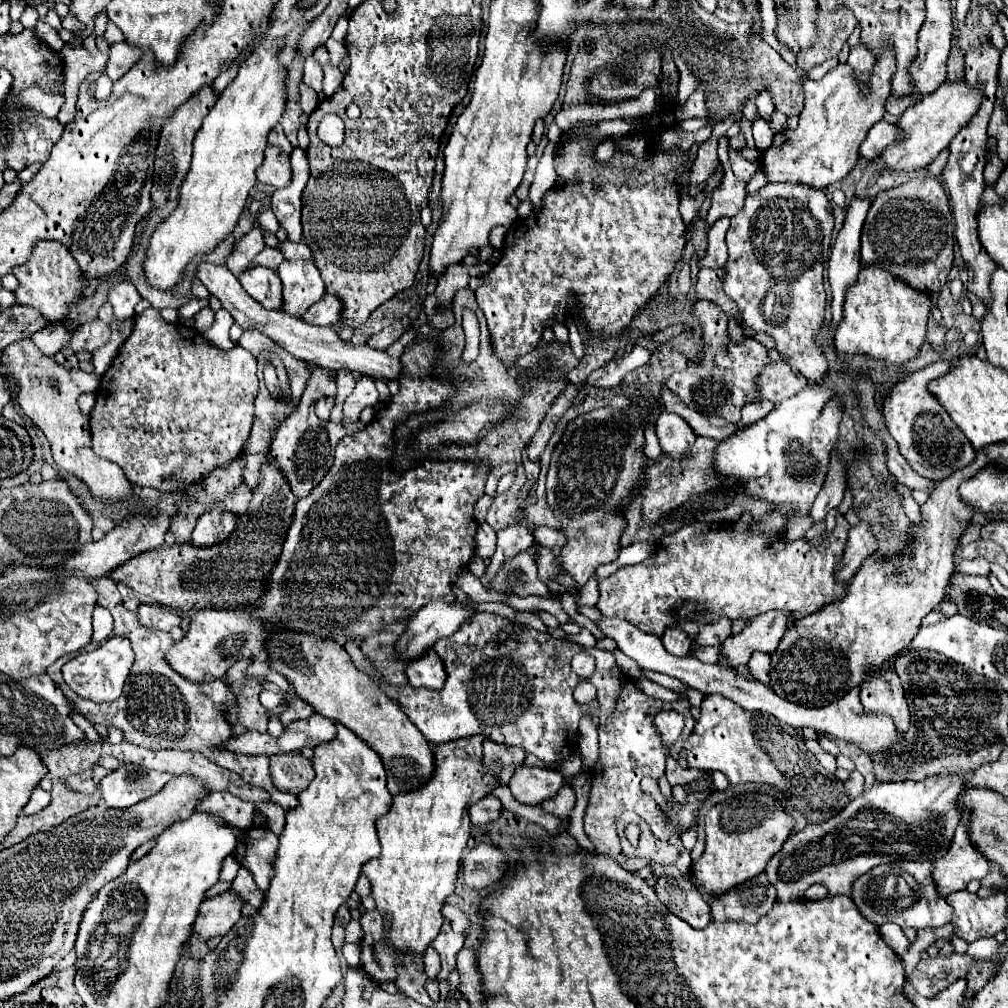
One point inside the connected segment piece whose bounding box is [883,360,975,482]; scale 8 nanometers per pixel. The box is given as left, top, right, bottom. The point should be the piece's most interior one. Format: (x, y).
(928, 439)

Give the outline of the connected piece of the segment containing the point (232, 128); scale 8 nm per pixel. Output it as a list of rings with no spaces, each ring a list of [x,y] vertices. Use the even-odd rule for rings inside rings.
[[[265,40],[261,42],[251,56],[239,66],[237,78],[223,90],[213,110],[203,120],[203,126],[193,142],[193,160],[189,174],[181,186],[179,206],[177,210],[157,226],[149,240],[147,260],[145,260],[145,274],[147,282],[155,288],[169,290],[179,280],[187,266],[187,262],[197,254],[211,252],[219,242],[223,242],[231,230],[235,228],[239,214],[243,212],[245,200],[255,186],[255,170],[263,164],[263,150],[267,146],[267,134],[275,128],[285,112],[287,104],[287,68],[279,62],[277,52],[285,46],[283,40]]]

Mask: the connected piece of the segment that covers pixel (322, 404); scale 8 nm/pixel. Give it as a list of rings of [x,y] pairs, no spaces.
[[[323,396],[315,402],[315,414],[321,418],[321,420],[329,420],[329,414],[331,414],[331,408],[335,404],[335,398],[333,396]]]

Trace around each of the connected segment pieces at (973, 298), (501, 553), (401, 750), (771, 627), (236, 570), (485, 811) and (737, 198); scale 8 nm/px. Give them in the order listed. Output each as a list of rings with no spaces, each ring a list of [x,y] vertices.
[[[967,291],[966,297],[972,304],[972,315],[977,319],[981,320],[987,311],[985,304],[973,293]]]
[[[515,522],[513,526],[497,532],[497,550],[491,558],[491,564],[487,566],[485,576],[481,576],[481,584],[487,588],[491,586],[491,578],[495,578],[495,570],[507,562],[507,558],[515,558],[515,554],[521,554],[523,550],[529,550],[533,546],[533,536],[529,534],[527,524]]]
[[[275,632],[273,640],[265,646],[271,662],[271,670],[283,674],[295,694],[309,702],[315,712],[347,726],[363,742],[367,742],[379,756],[387,772],[387,788],[391,794],[403,790],[415,790],[433,774],[431,746],[415,730],[413,722],[403,716],[403,710],[391,702],[383,690],[363,672],[355,668],[349,654],[337,640],[321,640],[309,634]]]
[[[767,612],[755,616],[739,634],[729,636],[721,644],[721,660],[717,664],[729,664],[733,668],[745,666],[755,650],[773,654],[787,628],[787,616],[781,612]]]
[[[269,458],[269,462],[261,466],[261,484],[253,492],[247,514],[241,516],[227,540],[211,548],[195,548],[191,544],[161,546],[117,566],[109,578],[171,610],[239,608],[261,596],[263,582],[267,582],[267,576],[281,554],[283,538],[293,518],[295,500],[297,498],[293,496],[285,476],[279,472],[275,460]]]
[[[485,796],[483,800],[475,802],[469,808],[471,824],[473,826],[487,826],[489,822],[493,822],[493,820],[497,820],[501,816],[501,810],[503,810],[503,806],[495,796]]]
[[[725,134],[719,139],[717,151],[725,175],[711,195],[711,207],[706,217],[707,231],[716,219],[735,216],[742,209],[745,196],[747,196],[747,190],[745,190],[747,182],[737,179],[732,173],[728,155],[728,138]]]

